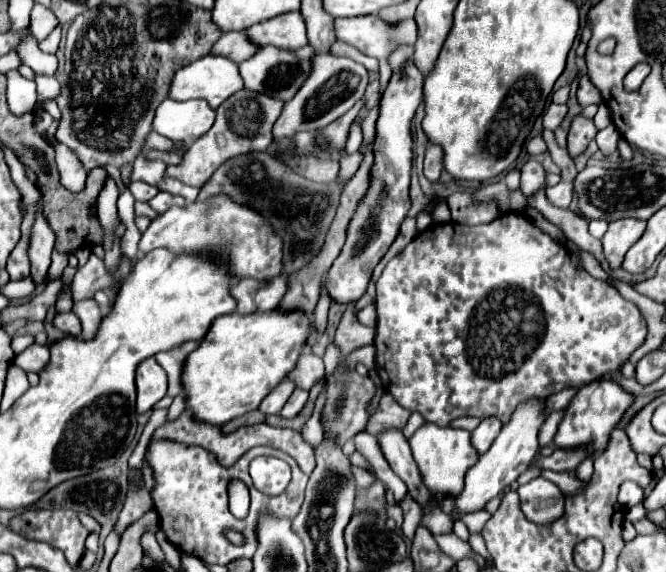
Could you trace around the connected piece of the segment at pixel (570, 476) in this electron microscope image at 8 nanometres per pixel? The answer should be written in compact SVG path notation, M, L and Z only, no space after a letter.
M543 471L541 473L541 477L543 479L547 479L547 481L551 481L551 483L555 483L565 495L573 495L581 485L585 487L587 483L583 483L583 481L579 481L577 477L575 477L575 473L573 471L567 471L567 473L553 473L553 471Z

